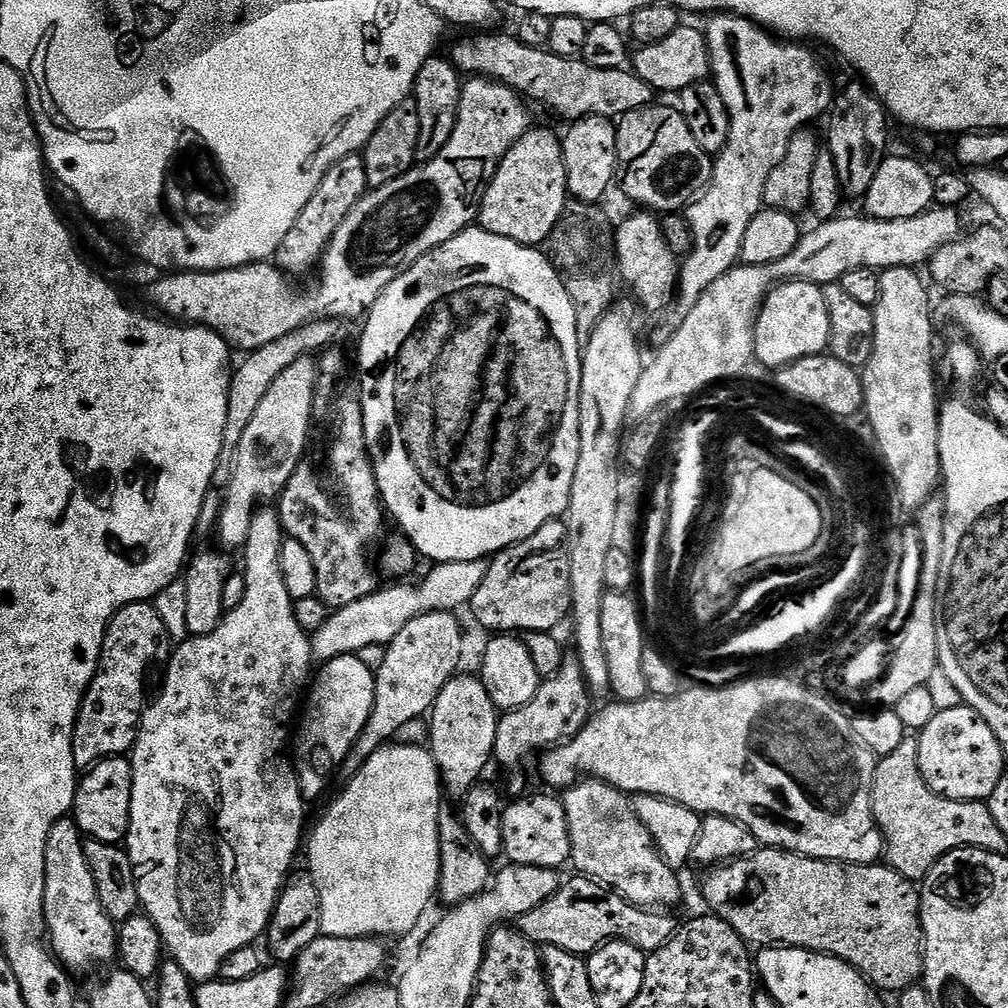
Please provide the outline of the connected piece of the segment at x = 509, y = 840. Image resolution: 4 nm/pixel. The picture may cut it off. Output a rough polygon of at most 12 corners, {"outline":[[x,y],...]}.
{"outline":[[532,796],[502,814],[508,864],[563,869],[563,799]]}

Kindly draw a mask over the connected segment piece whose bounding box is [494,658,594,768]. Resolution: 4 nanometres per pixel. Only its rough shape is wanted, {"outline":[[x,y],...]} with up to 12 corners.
{"outline":[[565,659],[526,706],[505,711],[495,763],[516,768],[577,736],[594,696]]}

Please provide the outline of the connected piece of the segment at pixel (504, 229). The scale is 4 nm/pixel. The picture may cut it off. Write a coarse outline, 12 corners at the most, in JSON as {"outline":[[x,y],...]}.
{"outline":[[533,126],[480,199],[490,234],[540,246],[569,199],[564,146]]}

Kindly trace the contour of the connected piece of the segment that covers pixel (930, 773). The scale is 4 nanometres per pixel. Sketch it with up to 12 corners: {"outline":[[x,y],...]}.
{"outline":[[967,706],[919,729],[926,786],[987,801],[1006,775],[994,730]]}

